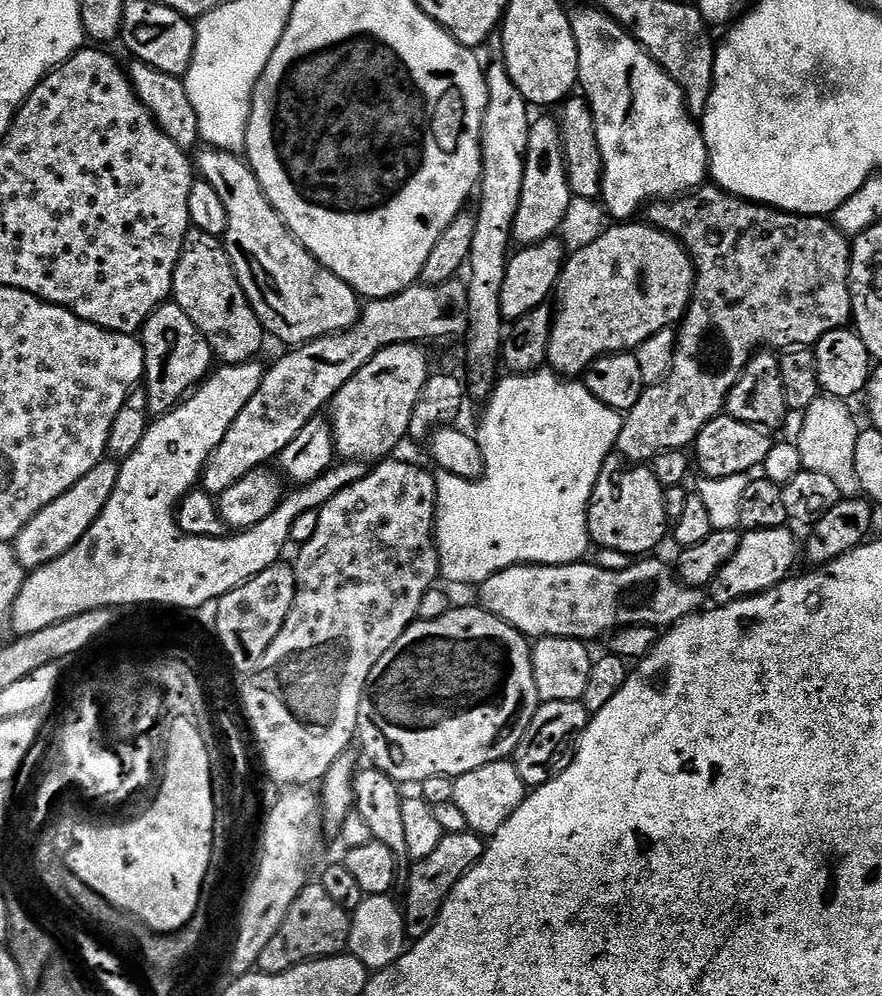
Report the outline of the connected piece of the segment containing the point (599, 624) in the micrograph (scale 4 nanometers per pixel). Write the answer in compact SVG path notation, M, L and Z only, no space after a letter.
M640 558L629 568L599 568L589 562L574 564L515 564L501 572L495 572L479 585L479 603L485 612L502 618L514 626L523 636L561 636L592 642L595 636L607 637L618 628L635 624L648 624L657 630L667 630L686 616L694 616L706 604L706 596L699 588L690 588L668 564L656 558Z

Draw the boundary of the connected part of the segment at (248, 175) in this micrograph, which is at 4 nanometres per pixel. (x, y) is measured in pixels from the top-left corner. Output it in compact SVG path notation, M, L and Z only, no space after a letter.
M207 146L201 147L196 154L195 171L218 190L226 206L224 249L265 333L288 344L284 346L299 346L355 326L360 319L361 297L325 264L318 262L292 235L278 210L274 210L266 198L247 159Z

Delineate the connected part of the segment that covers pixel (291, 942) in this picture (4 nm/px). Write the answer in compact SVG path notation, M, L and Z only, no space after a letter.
M309 882L302 894L294 898L282 926L278 926L278 934L274 934L266 950L262 950L262 958L258 958L256 968L266 974L282 974L299 964L307 964L309 960L341 955L348 947L351 925L349 912L338 906L321 884Z

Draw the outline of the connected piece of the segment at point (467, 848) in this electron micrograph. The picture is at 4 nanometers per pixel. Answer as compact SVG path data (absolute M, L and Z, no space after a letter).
M469 830L462 834L445 834L442 842L426 858L411 865L412 873L408 876L408 901L403 901L402 908L406 913L406 928L409 933L423 934L432 927L433 920L450 898L454 886L484 856L485 837Z

